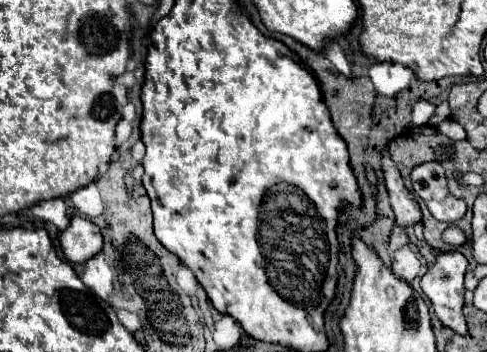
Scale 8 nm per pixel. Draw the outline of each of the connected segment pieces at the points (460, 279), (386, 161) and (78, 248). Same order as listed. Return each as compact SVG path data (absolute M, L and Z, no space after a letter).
M460 251L438 253L434 265L422 277L422 291L432 301L436 317L456 333L466 333L462 315L466 265L468 261Z
M388 145L382 149L380 163L382 163L382 171L384 171L384 181L386 181L390 205L392 205L394 215L396 215L396 223L404 225L404 227L418 223L422 219L420 207L416 203L416 197L406 189L400 171L394 169L396 165L394 165L390 153L388 153Z
M80 215L70 217L70 225L58 233L60 247L68 261L84 263L102 249L100 229Z

